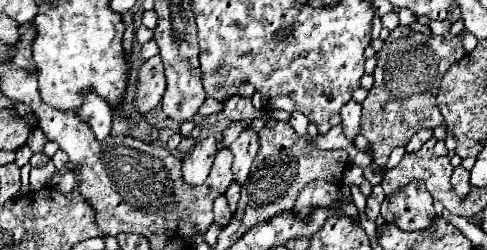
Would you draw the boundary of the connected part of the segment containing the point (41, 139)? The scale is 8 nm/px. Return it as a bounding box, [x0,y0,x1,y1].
[26,127,48,153]

